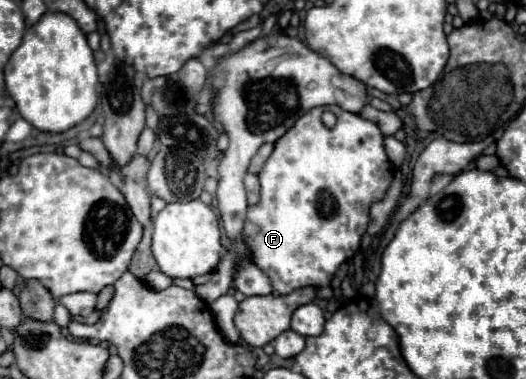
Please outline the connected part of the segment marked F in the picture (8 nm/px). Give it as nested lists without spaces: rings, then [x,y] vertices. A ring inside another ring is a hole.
[[[337,105],[315,107],[297,119],[295,125],[275,141],[275,149],[259,173],[261,197],[257,205],[249,205],[243,229],[243,241],[253,255],[253,263],[269,277],[273,295],[287,295],[307,285],[327,287],[339,265],[353,259],[359,251],[359,241],[369,223],[369,205],[383,199],[391,179],[393,165],[383,149],[383,135],[373,121],[361,119]],[[325,111],[337,117],[333,129],[321,123]]]

